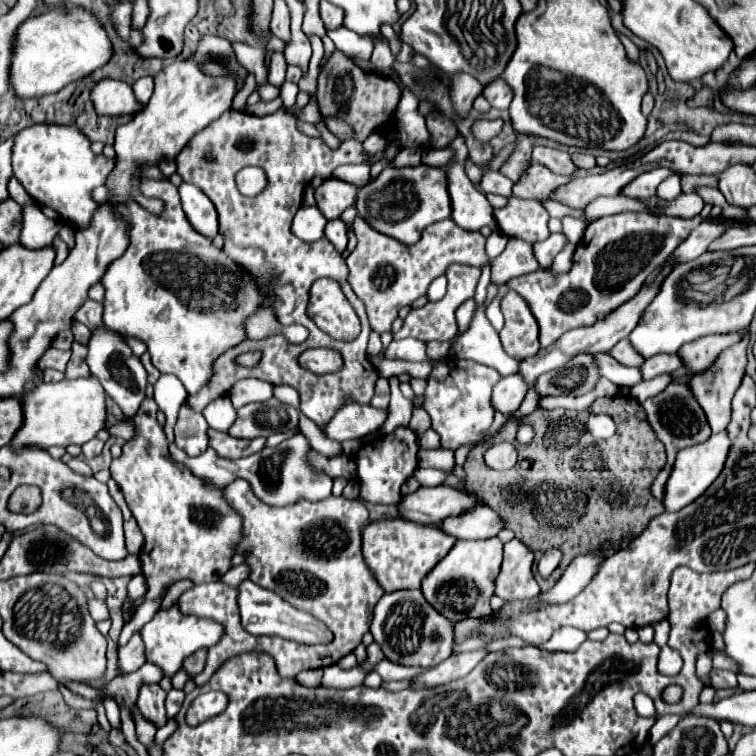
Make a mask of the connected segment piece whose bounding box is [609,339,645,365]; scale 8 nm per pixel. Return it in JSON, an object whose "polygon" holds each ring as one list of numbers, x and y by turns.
{"polygon":[[629,339,619,341,609,353,611,353,615,359,623,361,623,365,641,365,641,363,645,361,641,353,637,355,637,351,635,351,635,347,629,343]]}

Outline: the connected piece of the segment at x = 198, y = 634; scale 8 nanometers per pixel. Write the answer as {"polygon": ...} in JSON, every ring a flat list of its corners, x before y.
{"polygon":[[175,603,169,611,157,611,155,617,141,629,141,639,145,643,145,661,155,663,165,677,173,677,189,655,193,655,199,649,209,649,217,645,223,637,223,631,225,629,215,621,193,615,181,615]]}

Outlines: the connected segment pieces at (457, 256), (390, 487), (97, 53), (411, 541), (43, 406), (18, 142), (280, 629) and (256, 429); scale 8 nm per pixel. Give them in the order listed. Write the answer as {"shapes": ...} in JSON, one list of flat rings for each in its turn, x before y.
{"shapes":[[[355,217,353,225,359,243,347,257,347,283,351,285,355,295,365,303,371,329,377,333,391,331,391,323,397,319,399,309,423,297,427,293,429,283,443,275,451,263,473,267,483,267,489,263,489,257,485,253,485,237,481,233,457,227,453,219,445,219,423,229,419,243,415,243,413,247,407,247,401,241,375,231,363,217]],[[399,427,391,435,377,437,375,441,365,443,355,453,357,477,361,485,361,499,369,503,397,505,401,501,401,485,415,473,417,469,417,437,409,427]],[[55,7,47,13,29,17,17,29,11,61,11,85,17,97,41,97,57,93,71,81,91,75,113,55,111,39,95,13,85,7]],[[383,519,373,521,363,529,363,557,385,591,393,589,417,589,421,579,451,551,455,537,441,531,437,525,417,525,407,519]],[[89,375,85,379,63,379,59,383,39,383,33,393,23,395,25,421,23,427,13,437,15,447,37,445,41,449,49,449,51,445,67,447,71,443,83,445,93,439,101,429,107,427,107,405,105,405,105,389,97,381,97,377]],[[33,125,23,129,15,135,13,145,13,175,19,179,19,183,25,187,27,195,41,207,41,211,57,221,63,221,67,225,73,225,77,229,85,227,89,223,89,217,93,217,93,209,97,209,97,203,91,199,91,189,103,185,103,177,109,173,113,163,109,163,103,155,95,157,91,153,91,141,89,137,77,127,77,125]],[[249,579,243,581,237,587,237,591,239,591,241,625,245,627,245,631,249,631,253,635,277,635,277,637,291,639,291,641,301,641,301,643,321,643,321,641,331,641,333,639,329,629,325,629,325,625,321,625,309,613,293,609,291,605,287,605,287,601,277,597,277,593,273,593,269,589,263,589,263,587,255,585]],[[275,397,263,403,249,403,237,409,237,419,227,431,231,437,241,439,255,439,255,437,269,437,277,431,287,431,297,427,299,415,297,411,281,405]]]}

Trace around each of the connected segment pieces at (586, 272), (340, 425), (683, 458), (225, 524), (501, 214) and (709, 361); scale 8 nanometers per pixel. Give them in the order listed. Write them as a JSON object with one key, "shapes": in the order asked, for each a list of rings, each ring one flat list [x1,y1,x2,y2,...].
{"shapes":[[[617,213,601,217,587,225,567,273,555,275,551,271,537,269,525,277,515,277,507,285,529,303,541,329,541,347,549,347,565,331,593,325,597,317,605,317,609,309,615,309,615,305,633,297,653,269,663,265,669,253,673,253,701,221,701,215,691,219,671,215,653,217,649,213]],[[353,403,341,407,321,431,329,439,343,443,347,439,363,439,375,433,385,419,387,419,387,411,383,409,373,409,371,405]],[[725,431,717,433,717,435,711,435,701,445,681,449,677,453,677,461,675,461,673,473,671,473,671,477,667,481,667,487,665,487,665,509,667,511,679,511,685,505,689,505,691,501,695,501,699,495,703,495,707,491,707,487,723,471,727,455,729,455,729,449,731,449,731,439,729,439,729,435]],[[147,397,133,419,137,425,137,435,123,445,119,459,111,463,111,477,121,487,125,501,145,535,145,545,141,549,141,567,147,579,145,599,159,599,173,583,181,579,191,579,195,585,219,581,231,569,231,557,241,541,241,521,243,517,225,501,223,487,213,487,205,479,197,477,189,467,171,459,167,449,167,437,163,427,157,423,157,405,153,397]],[[509,197,503,209,495,209,495,219,507,237,519,237,527,243,537,243,551,235,547,227,549,213,533,199]],[[725,333,725,335,707,335,701,339,691,341,689,345,683,345,679,349,681,357,685,357,685,367,689,367,691,371,699,371,699,369,707,369,709,365,713,365,717,361,717,357,729,349,731,345,739,343,743,337,743,333]]]}

